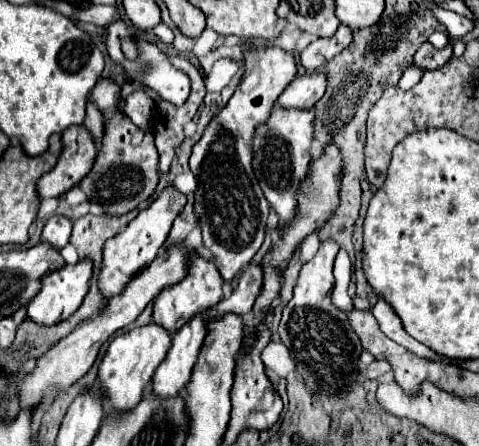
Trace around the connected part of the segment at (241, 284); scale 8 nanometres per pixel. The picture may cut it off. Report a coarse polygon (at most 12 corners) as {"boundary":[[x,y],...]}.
{"boundary":[[249,267],[233,295],[201,317],[205,323],[227,313],[251,313],[261,291],[261,267]]}

